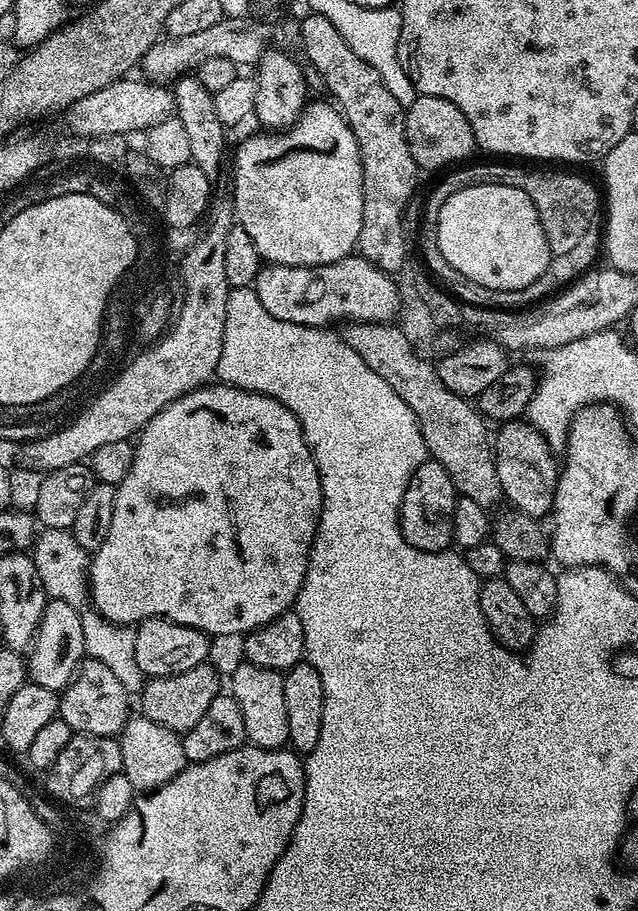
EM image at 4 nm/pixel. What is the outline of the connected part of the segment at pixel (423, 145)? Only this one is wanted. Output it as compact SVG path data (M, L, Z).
M417 95L416 101L406 109L404 114L406 142L414 158L417 169L444 168L459 165L467 161L471 152L477 151L476 139L470 130L470 122L446 98Z

